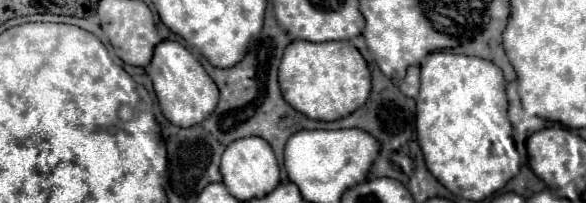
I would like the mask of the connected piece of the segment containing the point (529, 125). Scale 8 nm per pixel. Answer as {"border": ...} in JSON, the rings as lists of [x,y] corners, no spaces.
{"border":[[[514,80],[511,83],[507,84],[507,101],[508,101],[508,112],[507,118],[509,118],[509,124],[511,124],[511,128],[513,128],[513,139],[515,142],[525,142],[530,135],[536,132],[536,128],[538,131],[542,128],[549,126],[553,123],[553,126],[560,126],[567,128],[567,126],[563,126],[561,122],[551,122],[551,120],[545,120],[545,118],[539,118],[539,116],[529,116],[525,110],[523,110],[523,104],[521,104],[521,98],[519,98],[519,92],[517,92],[517,88],[519,88],[519,84],[517,84],[517,80]]]}

